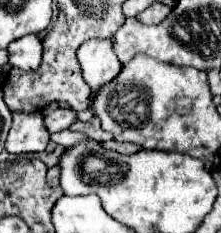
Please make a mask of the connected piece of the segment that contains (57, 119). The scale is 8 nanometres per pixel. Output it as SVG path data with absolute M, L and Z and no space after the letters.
M54 110L50 114L44 114L44 126L46 130L52 134L52 132L60 132L60 130L66 130L72 122L76 120L76 112L74 110Z

